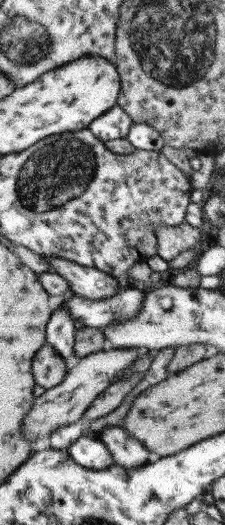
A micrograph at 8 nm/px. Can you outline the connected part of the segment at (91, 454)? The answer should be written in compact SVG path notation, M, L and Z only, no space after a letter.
M81 435L71 444L67 452L77 464L87 468L101 470L114 464L113 457L105 448L105 443L98 437Z

